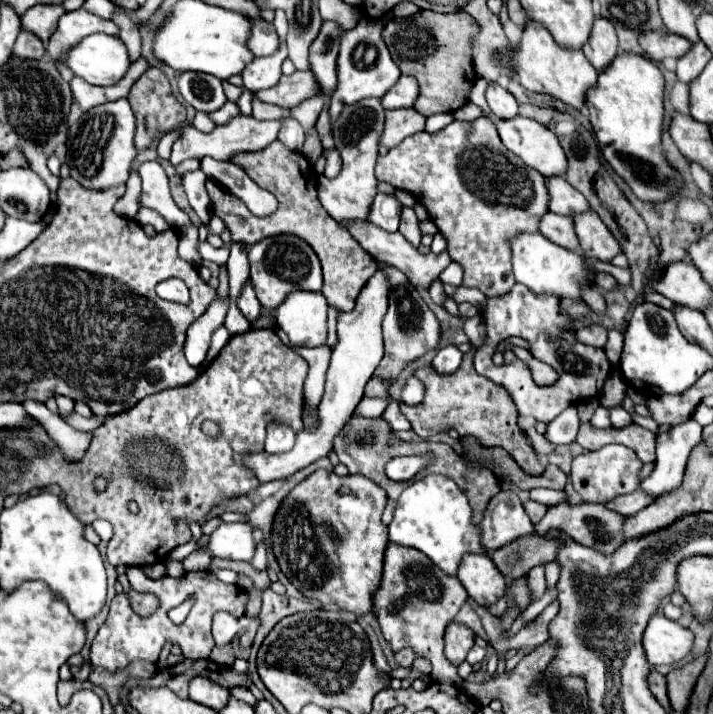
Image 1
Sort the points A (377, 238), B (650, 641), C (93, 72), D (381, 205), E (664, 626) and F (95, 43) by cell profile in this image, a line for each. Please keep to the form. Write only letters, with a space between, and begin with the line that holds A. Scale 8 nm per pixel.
A
B E
C F
D

